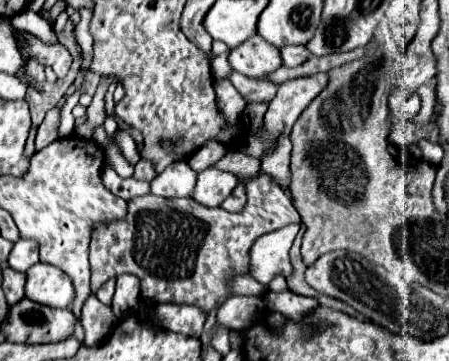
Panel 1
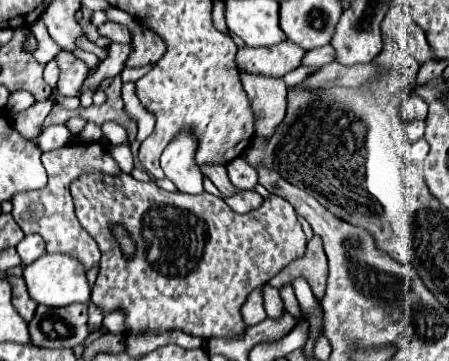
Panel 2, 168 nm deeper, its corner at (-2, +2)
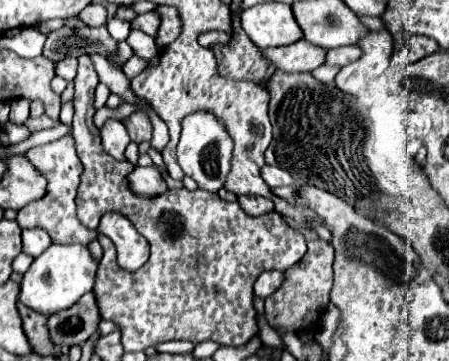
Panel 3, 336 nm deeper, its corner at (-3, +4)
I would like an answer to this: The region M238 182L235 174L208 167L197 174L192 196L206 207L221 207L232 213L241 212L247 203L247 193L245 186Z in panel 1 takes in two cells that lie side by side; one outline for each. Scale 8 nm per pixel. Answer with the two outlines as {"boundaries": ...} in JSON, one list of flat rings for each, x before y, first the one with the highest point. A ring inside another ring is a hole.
{"boundaries":[[[208,167,197,174,193,197,206,207,221,207,222,201,230,196,239,180,235,174]],[[237,184,228,198,222,201,221,208,228,212,237,213,244,209,247,203,247,193,243,184]]]}

